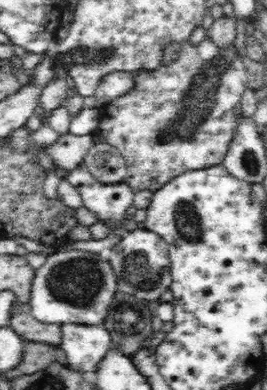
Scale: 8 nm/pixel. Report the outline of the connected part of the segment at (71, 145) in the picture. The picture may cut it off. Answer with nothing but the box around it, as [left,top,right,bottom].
[45,132,94,172]

